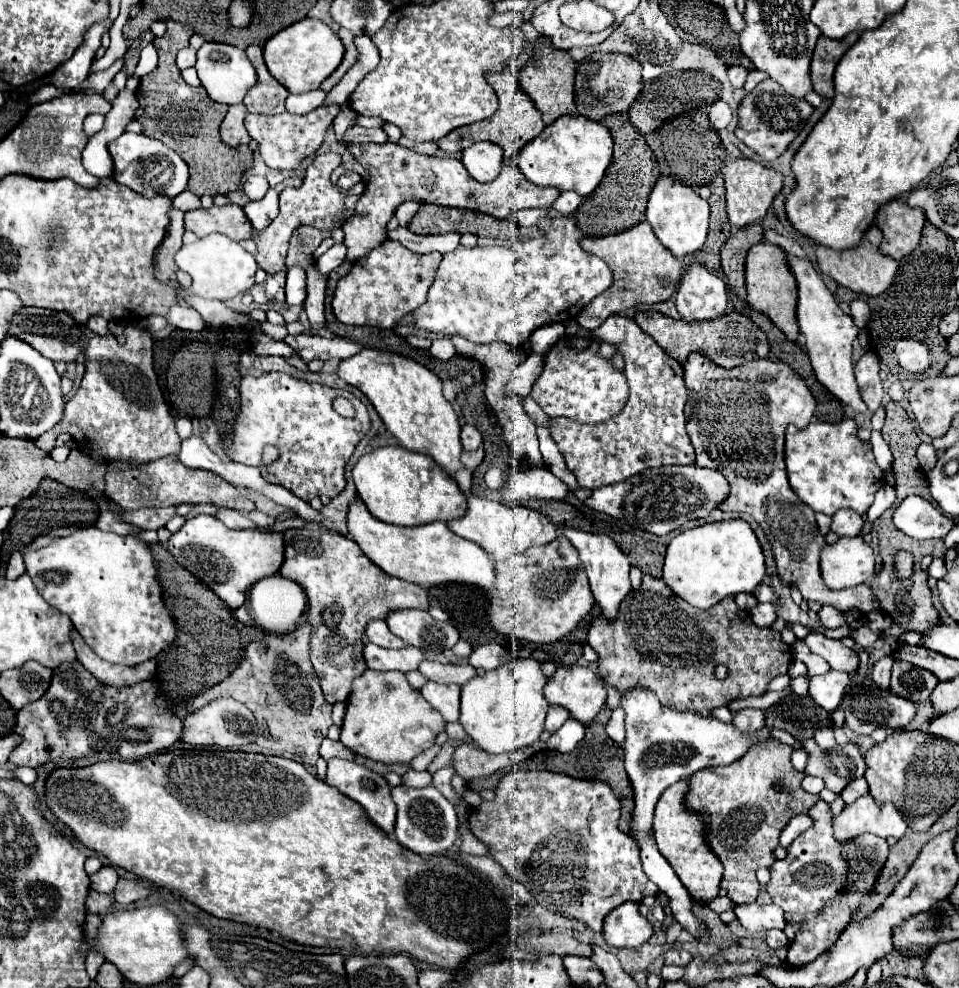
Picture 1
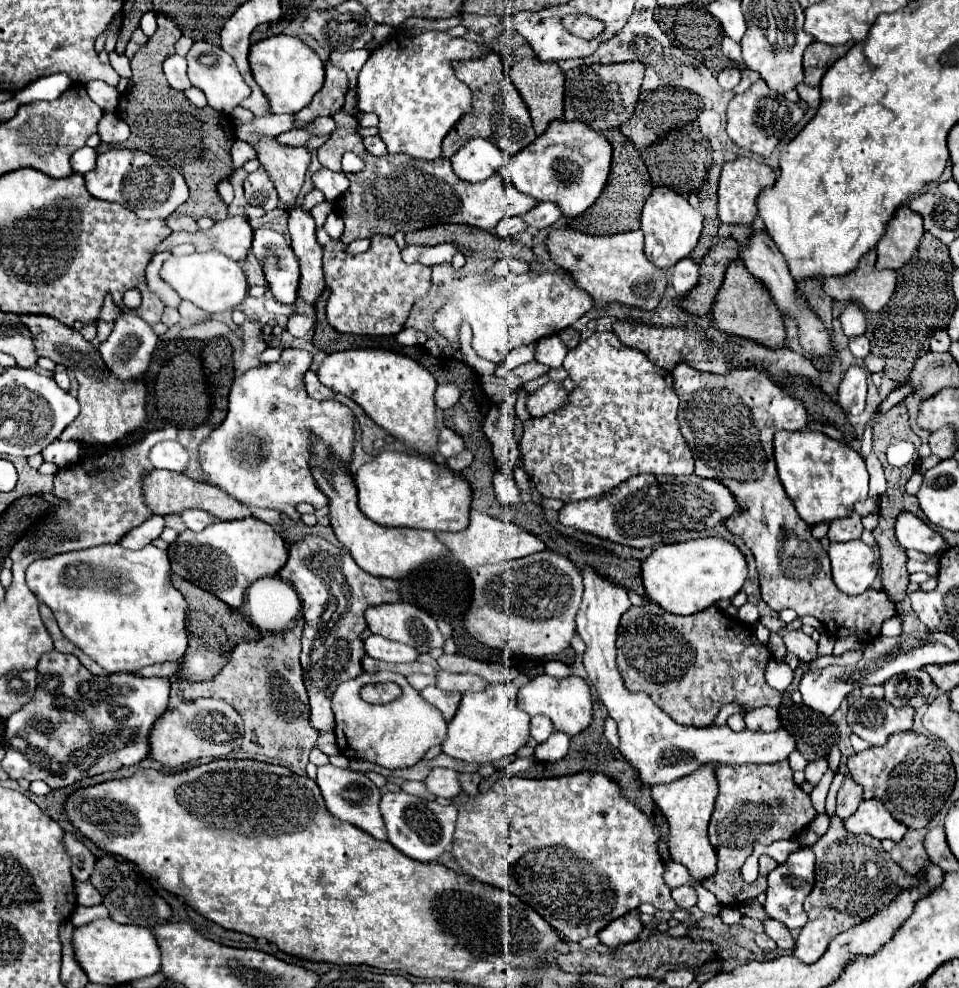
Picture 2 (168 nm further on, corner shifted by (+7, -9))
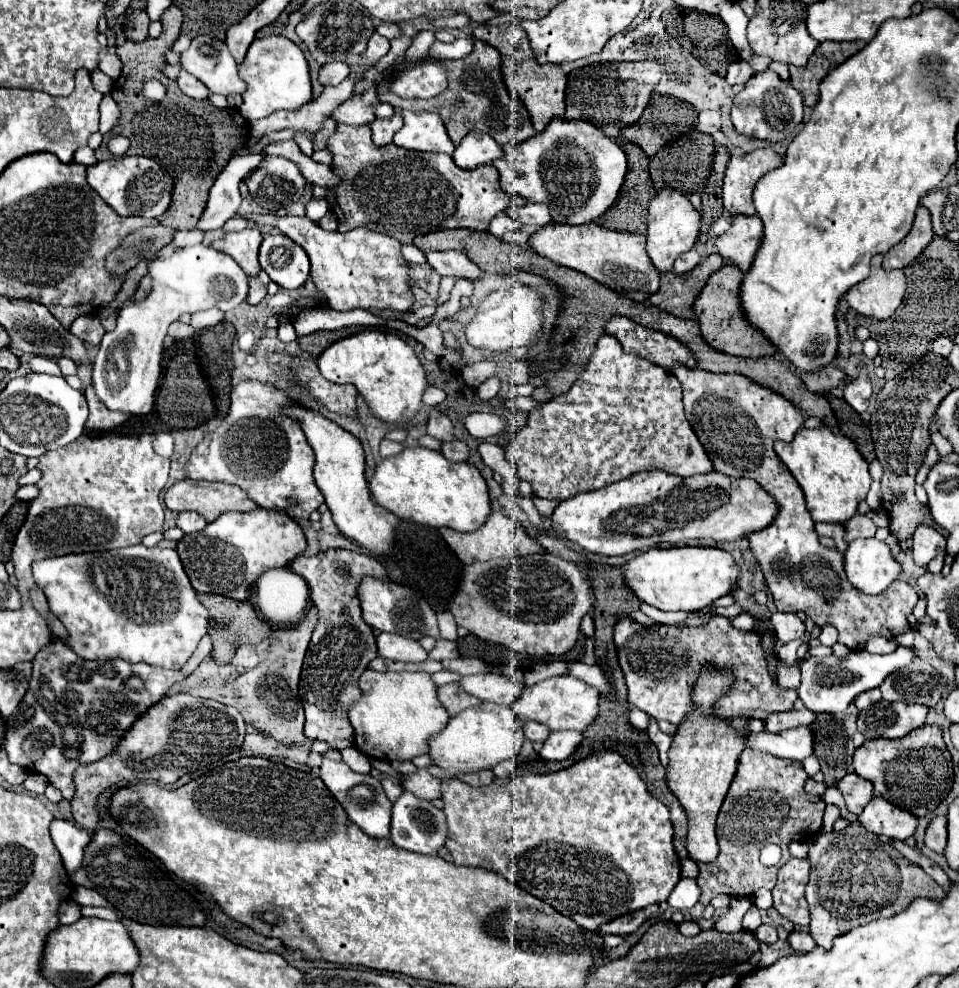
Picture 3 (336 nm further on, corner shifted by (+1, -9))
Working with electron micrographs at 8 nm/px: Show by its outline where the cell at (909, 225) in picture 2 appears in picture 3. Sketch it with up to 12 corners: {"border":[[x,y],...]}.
{"border":[[916,210],[910,234],[884,256],[886,270],[906,268],[934,232],[930,212]]}

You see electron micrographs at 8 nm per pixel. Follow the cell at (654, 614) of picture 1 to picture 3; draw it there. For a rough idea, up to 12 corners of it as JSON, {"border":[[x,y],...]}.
{"border":[[614,628],[628,702],[680,724],[706,662],[734,672],[718,716],[792,708],[756,632],[690,628]]}

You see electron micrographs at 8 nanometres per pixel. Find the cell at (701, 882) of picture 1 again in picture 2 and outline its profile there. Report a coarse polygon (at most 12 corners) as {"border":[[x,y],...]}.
{"border":[[700,766],[650,796],[668,852],[702,884],[716,874],[708,820],[718,784]]}

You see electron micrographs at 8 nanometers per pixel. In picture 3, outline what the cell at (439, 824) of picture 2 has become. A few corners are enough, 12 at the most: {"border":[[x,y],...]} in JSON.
{"border":[[404,792],[392,806],[392,842],[434,854],[448,836],[446,816]]}

